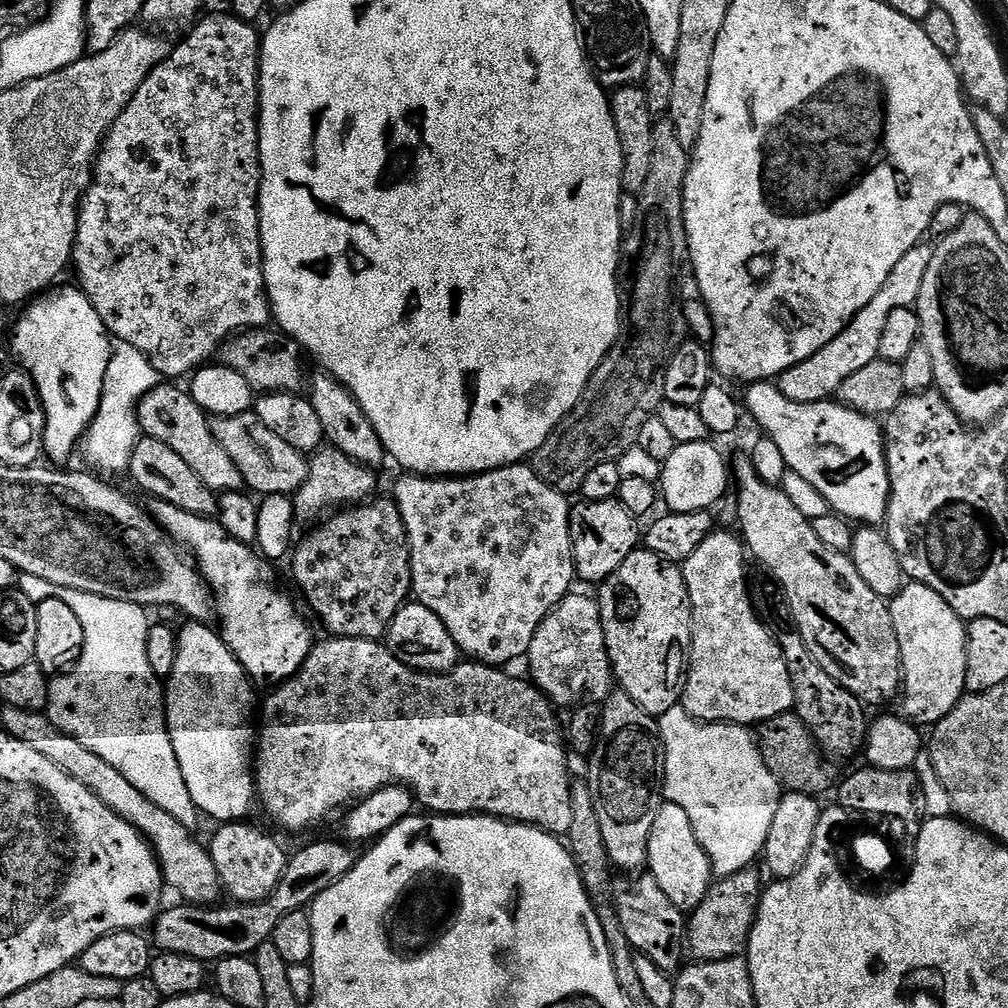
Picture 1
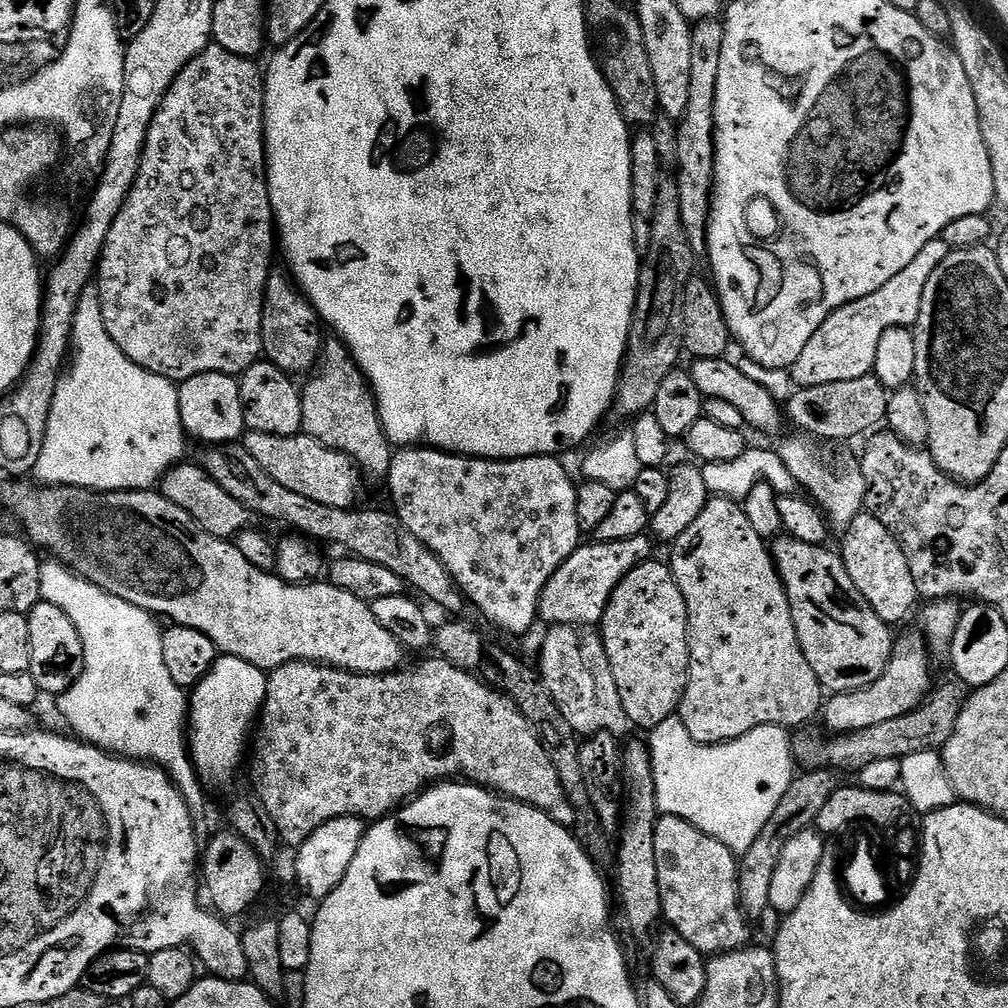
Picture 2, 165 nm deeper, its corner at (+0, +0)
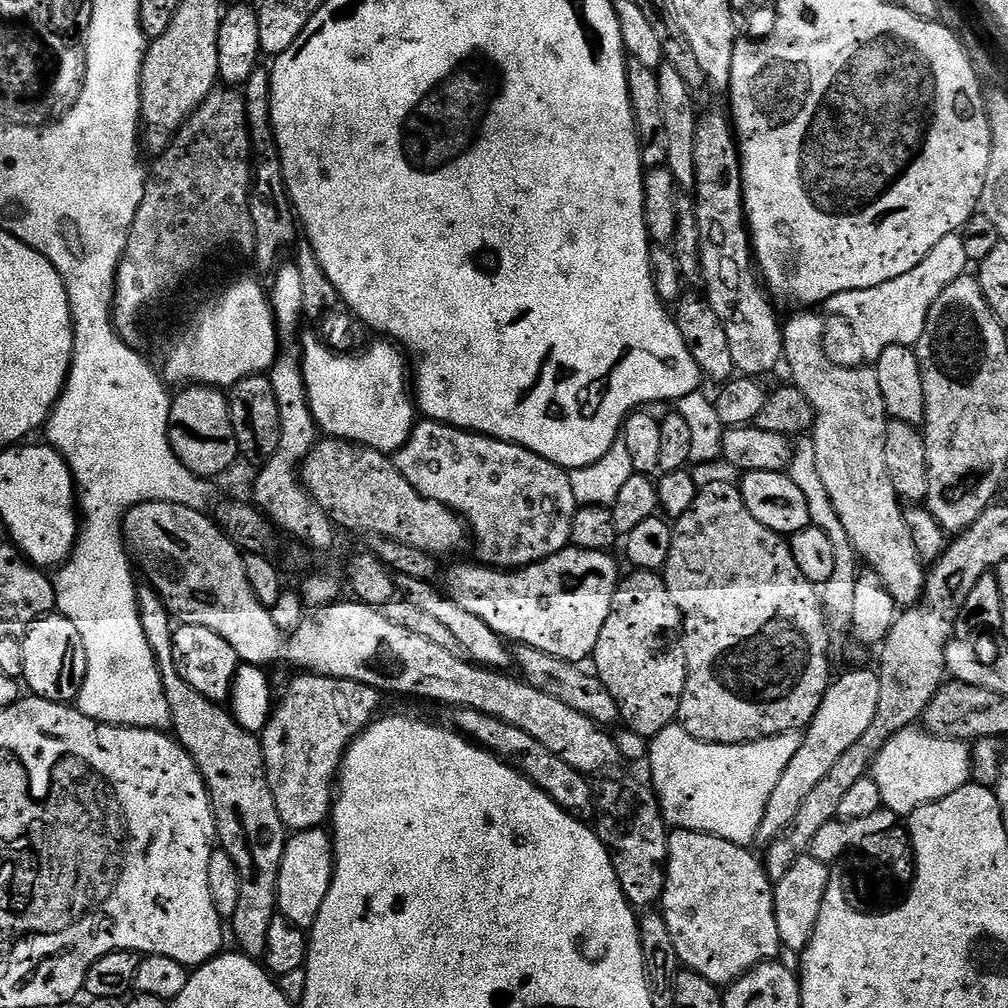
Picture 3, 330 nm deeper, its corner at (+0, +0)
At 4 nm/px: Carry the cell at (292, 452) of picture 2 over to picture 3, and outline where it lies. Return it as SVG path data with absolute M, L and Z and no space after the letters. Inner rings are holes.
M324 438L317 442L299 467L299 478L303 481L313 502L328 514L333 524L349 528L352 532L368 532L372 536L385 536L423 552L441 554L452 552L464 540L466 525L458 513L452 512L442 502L422 498L396 468L395 459L376 448L365 448L351 440Z

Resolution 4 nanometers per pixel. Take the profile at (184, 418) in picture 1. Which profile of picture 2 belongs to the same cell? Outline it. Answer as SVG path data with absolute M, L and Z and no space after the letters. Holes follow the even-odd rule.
M240 442L223 446L208 446L203 451L203 468L212 475L214 482L218 482L218 486L222 486L222 490L226 490L226 494L233 495L234 498L238 498L238 502L245 504L249 513L256 515L257 512L258 515L265 516L268 520L281 520L282 523L292 527L289 529L295 530L313 541L329 540L332 544L341 544L345 553L361 556L366 562L374 562L378 566L386 566L390 570L394 570L394 574L401 576L409 589L417 588L426 599L433 600L438 607L452 612L448 614L460 614L460 611L466 608L466 598L460 593L460 588L446 570L446 566L442 566L438 557L422 542L418 542L418 538L414 538L414 534L410 534L410 530L406 530L406 526L402 526L395 511L379 512L376 508L364 508L361 512L356 512L357 510L322 506L322 502L314 502L314 498L302 498L302 494L294 494L294 490L286 490L286 486L282 486L282 482L274 482L274 478L270 478L270 474L266 474L266 470L262 470L262 466L258 466L258 462L254 462L254 458L250 458L250 454Z

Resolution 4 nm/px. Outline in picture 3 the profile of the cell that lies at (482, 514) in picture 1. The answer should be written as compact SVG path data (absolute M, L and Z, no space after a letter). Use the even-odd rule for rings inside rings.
M424 418L412 429L412 437L394 453L394 459L402 478L406 478L422 498L442 502L461 516L471 535L472 532L476 535L476 552L480 555L481 565L515 570L536 564L569 547L570 526L574 526L578 507L574 490L570 490L568 472L538 453L484 436L481 432L468 432Z

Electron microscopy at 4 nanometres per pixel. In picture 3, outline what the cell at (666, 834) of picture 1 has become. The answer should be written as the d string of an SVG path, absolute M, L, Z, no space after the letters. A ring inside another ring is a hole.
M676 828L668 834L668 873L659 911L674 938L674 950L689 972L702 974L710 983L727 986L746 975L751 968L775 961L782 947L778 938L778 918L774 914L774 882L764 869L761 857L745 845L726 842L709 832Z

